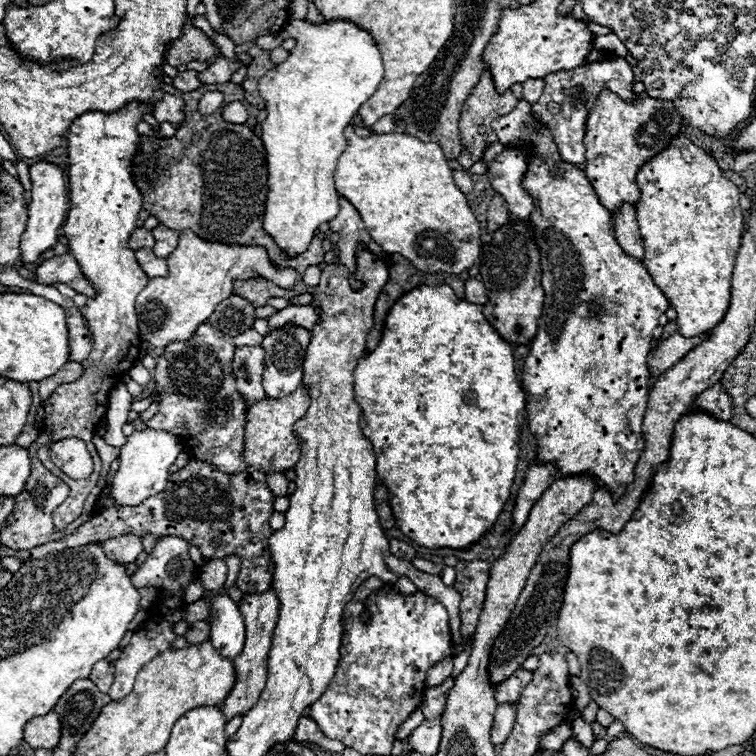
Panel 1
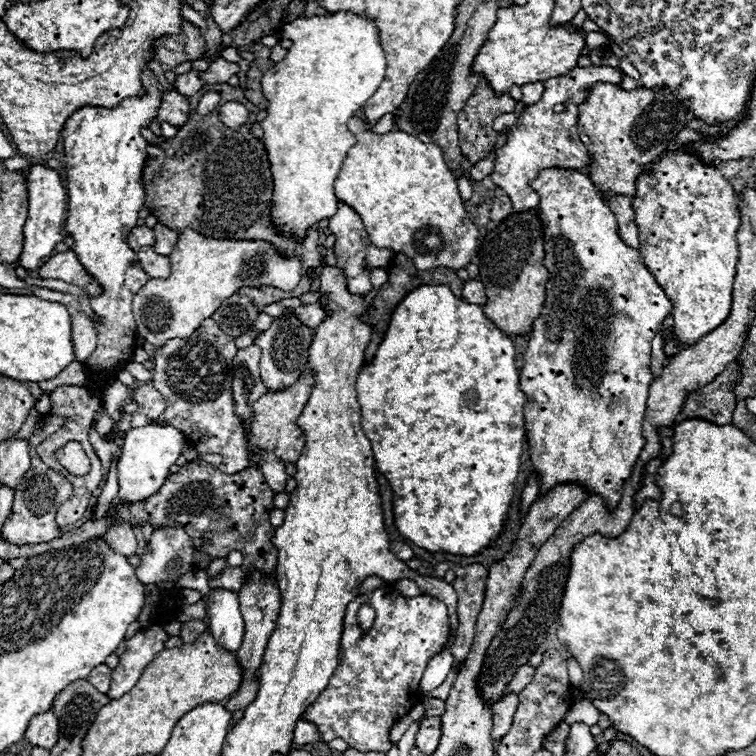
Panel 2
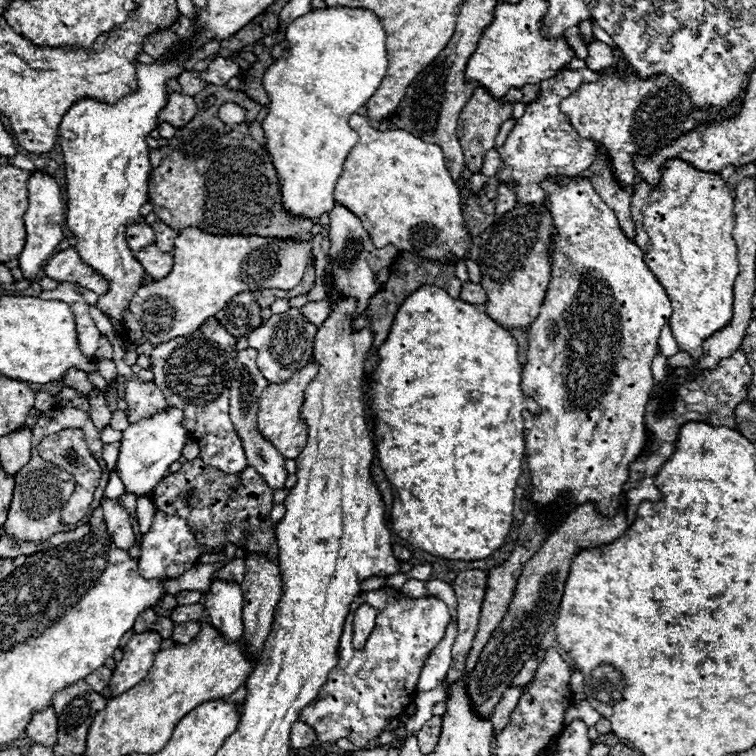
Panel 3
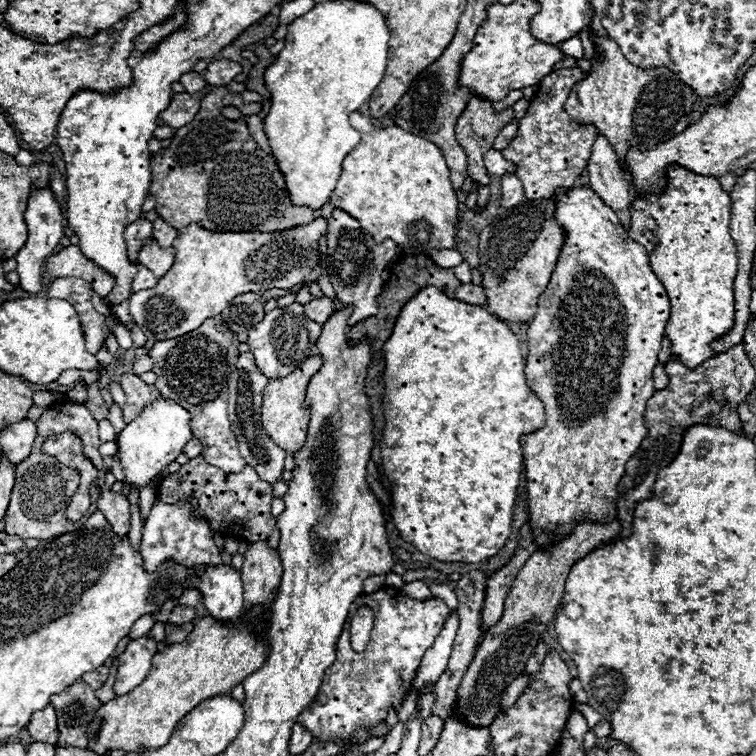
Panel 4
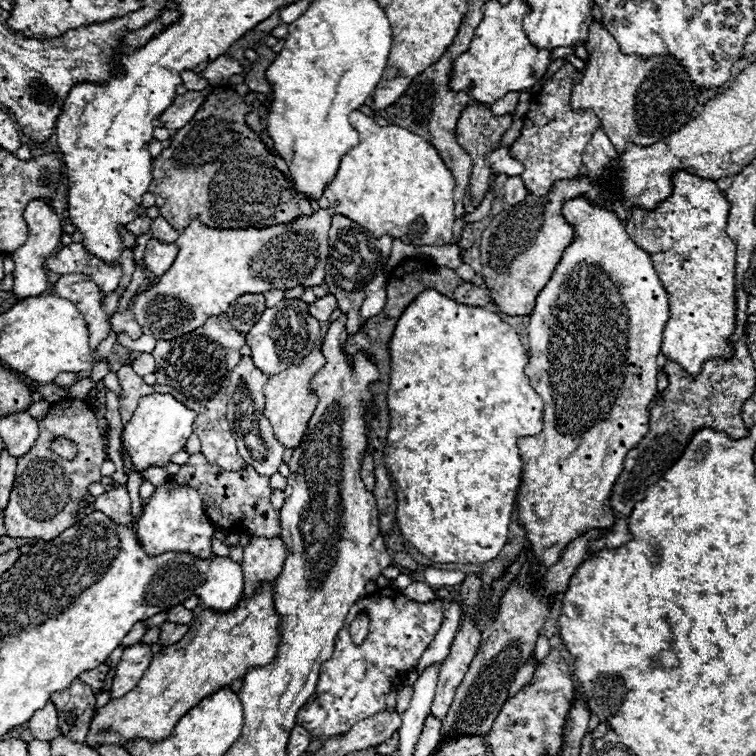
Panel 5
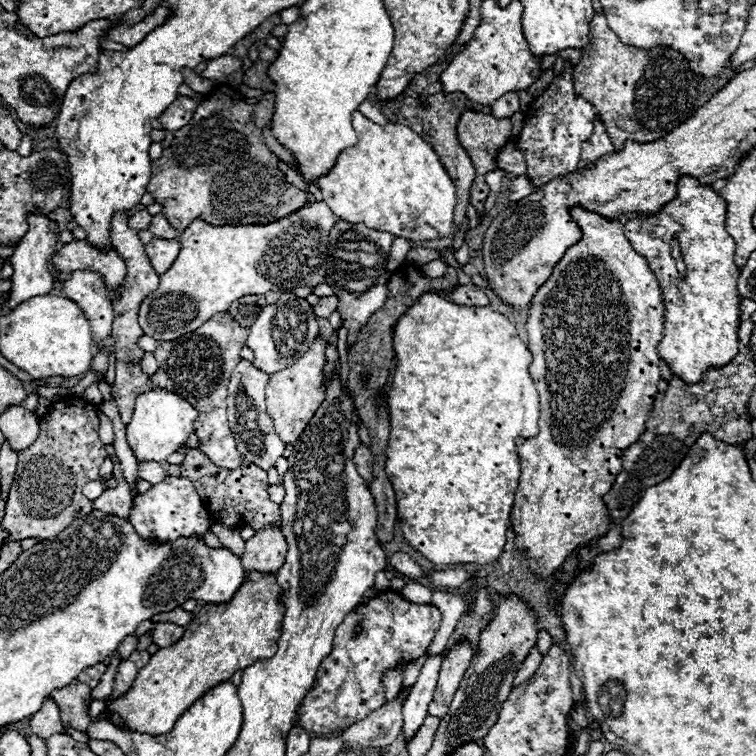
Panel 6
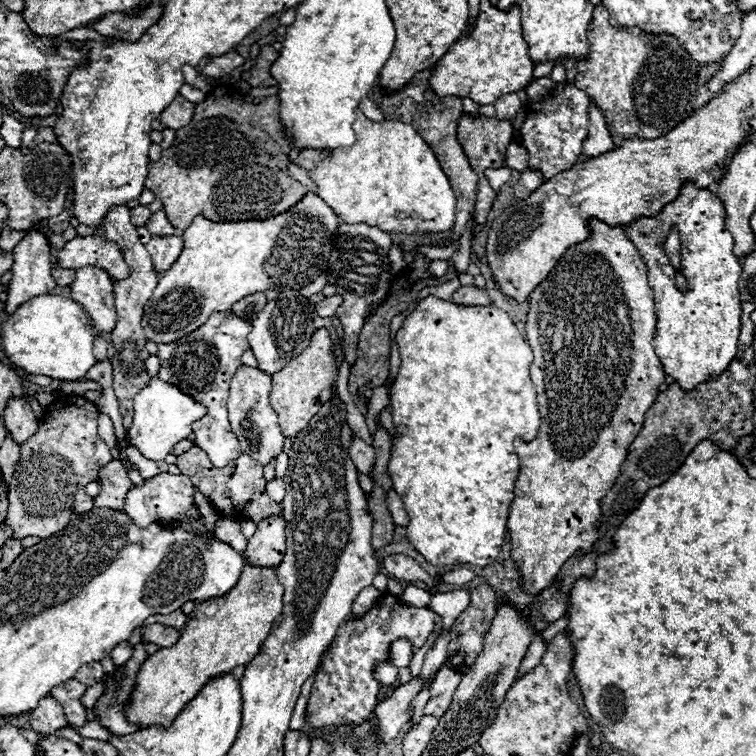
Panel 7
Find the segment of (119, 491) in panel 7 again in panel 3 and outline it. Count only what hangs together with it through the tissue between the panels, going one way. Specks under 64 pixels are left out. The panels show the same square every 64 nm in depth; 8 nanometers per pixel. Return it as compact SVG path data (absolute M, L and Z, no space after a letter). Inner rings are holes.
M102 498L100 508L104 510L106 528L112 536L112 542L120 544L120 548L124 548L124 550L130 550L130 546L134 542L134 532L132 532L128 510L120 506L118 498Z

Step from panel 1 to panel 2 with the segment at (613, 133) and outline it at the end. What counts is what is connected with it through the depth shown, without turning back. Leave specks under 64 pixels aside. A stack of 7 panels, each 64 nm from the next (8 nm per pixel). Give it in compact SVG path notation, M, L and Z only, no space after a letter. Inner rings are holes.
M596 82L588 98L578 106L578 134L584 144L588 144L588 152L592 154L594 162L590 164L590 178L598 186L598 190L606 196L634 196L636 194L636 180L642 174L648 162L654 162L664 150L672 150L676 146L676 136L690 120L688 108L664 86L658 90L650 90L646 86L638 86L634 90L624 90L610 82Z

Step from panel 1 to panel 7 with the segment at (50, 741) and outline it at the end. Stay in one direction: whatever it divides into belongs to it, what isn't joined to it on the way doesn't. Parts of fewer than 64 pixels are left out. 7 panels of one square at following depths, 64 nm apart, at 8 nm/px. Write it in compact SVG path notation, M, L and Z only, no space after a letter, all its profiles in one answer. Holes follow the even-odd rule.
M44 696L38 704L38 708L34 712L30 712L30 728L34 732L54 734L62 726L66 726L64 710L60 708L60 704L56 700L52 700L52 696Z

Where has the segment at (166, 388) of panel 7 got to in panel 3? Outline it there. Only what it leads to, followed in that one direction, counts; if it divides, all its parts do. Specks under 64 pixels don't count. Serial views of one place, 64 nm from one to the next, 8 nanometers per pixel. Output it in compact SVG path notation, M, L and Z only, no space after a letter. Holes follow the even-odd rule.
M168 406L162 412L156 412L136 424L130 424L122 432L120 456L118 456L116 468L118 468L120 480L126 486L126 492L130 492L134 496L152 492L156 488L156 484L168 474L168 466L180 458L182 448L190 440L190 434L182 426L182 420L184 420L184 412Z

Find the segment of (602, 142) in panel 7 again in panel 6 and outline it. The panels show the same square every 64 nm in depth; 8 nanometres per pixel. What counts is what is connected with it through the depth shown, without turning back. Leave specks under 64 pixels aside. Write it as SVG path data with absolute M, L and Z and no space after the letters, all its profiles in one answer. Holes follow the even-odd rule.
M596 116L596 120L594 120L594 132L582 144L582 160L588 162L588 164L594 164L598 158L602 158L602 156L606 156L606 154L610 154L614 150L616 148L612 144L612 140L610 140L610 136L608 136L602 120Z

